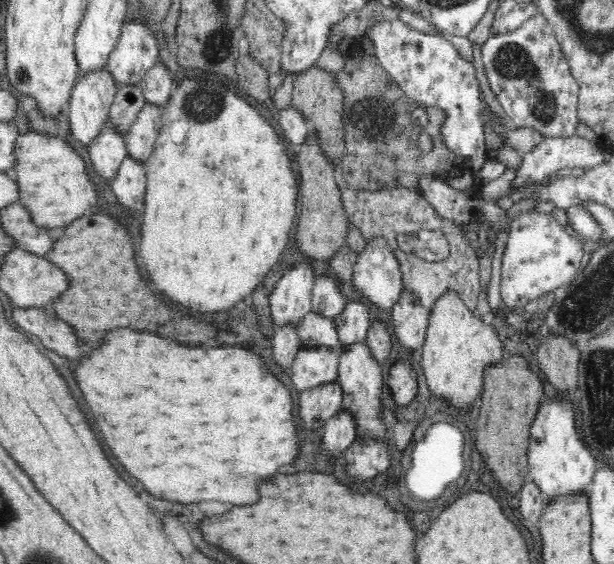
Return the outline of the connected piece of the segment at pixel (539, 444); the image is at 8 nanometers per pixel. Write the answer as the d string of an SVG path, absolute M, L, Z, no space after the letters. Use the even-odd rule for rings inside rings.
M545 399L535 414L529 436L527 450L527 476L540 489L544 506L556 497L571 497L586 494L585 488L592 484L597 470L596 460L590 449L582 443L575 425L575 409L573 402L564 399Z

